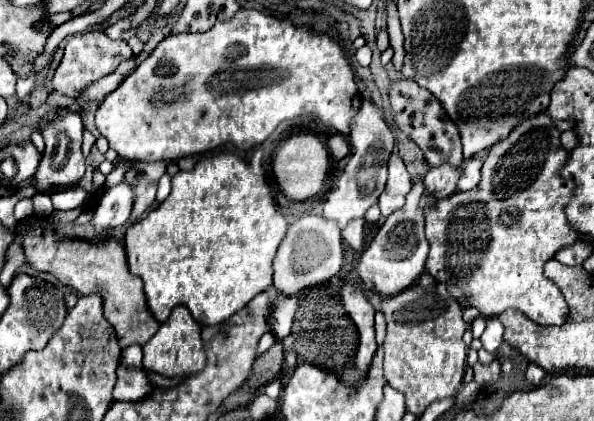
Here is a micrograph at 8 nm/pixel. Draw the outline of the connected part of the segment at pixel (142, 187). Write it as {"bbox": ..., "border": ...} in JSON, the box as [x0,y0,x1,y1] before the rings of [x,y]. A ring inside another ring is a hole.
{"bbox":[124,162,166,222],"border":[[[136,162],[136,166],[126,174],[124,180],[128,180],[128,184],[132,184],[134,192],[136,192],[136,204],[130,216],[130,222],[140,220],[146,210],[152,206],[152,202],[156,200],[156,188],[158,188],[158,180],[164,176],[166,172],[166,162]]]}

